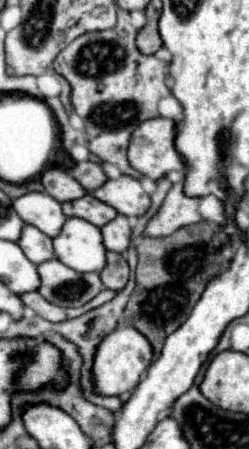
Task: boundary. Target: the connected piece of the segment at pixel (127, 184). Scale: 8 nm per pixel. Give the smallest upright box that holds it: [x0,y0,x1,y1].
[92,176,150,218]

